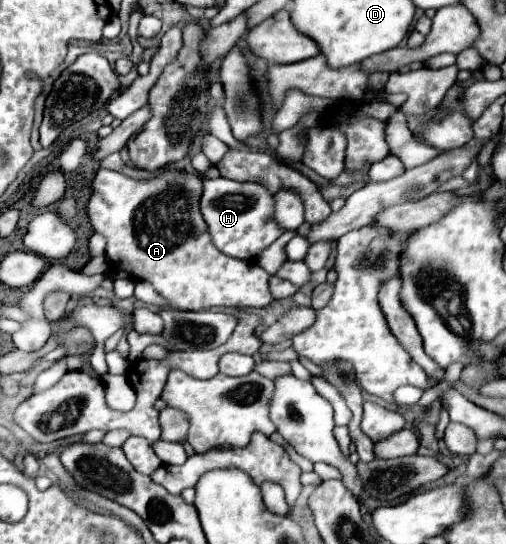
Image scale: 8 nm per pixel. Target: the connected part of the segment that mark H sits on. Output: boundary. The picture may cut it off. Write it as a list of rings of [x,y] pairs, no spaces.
[[[204,179],[202,195],[202,215],[208,223],[212,243],[226,255],[246,261],[256,261],[268,245],[272,245],[284,229],[274,219],[274,195],[258,183],[240,183],[232,179]]]

